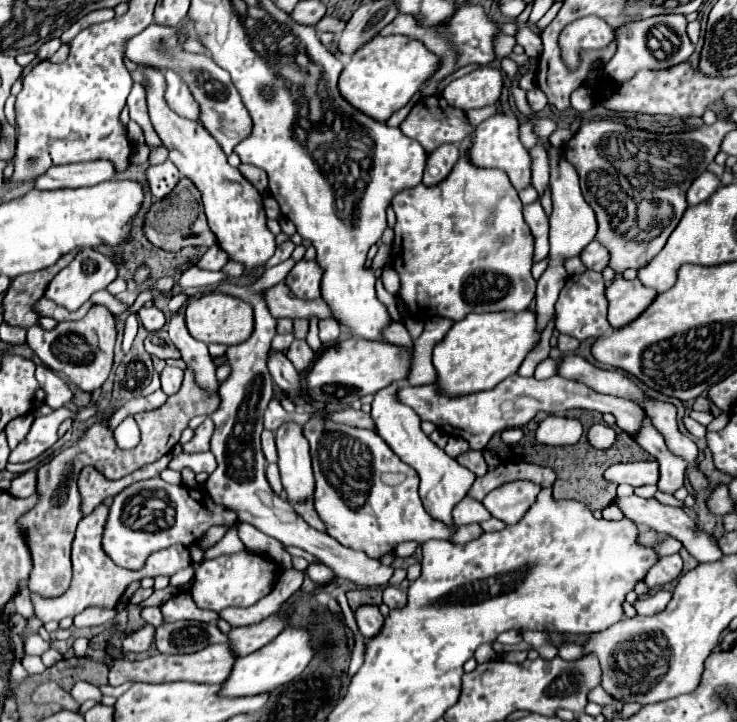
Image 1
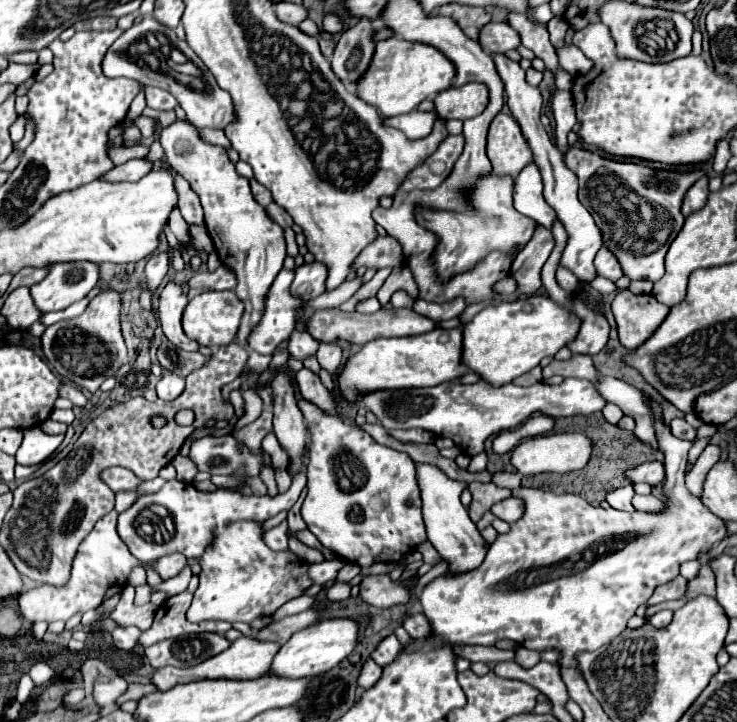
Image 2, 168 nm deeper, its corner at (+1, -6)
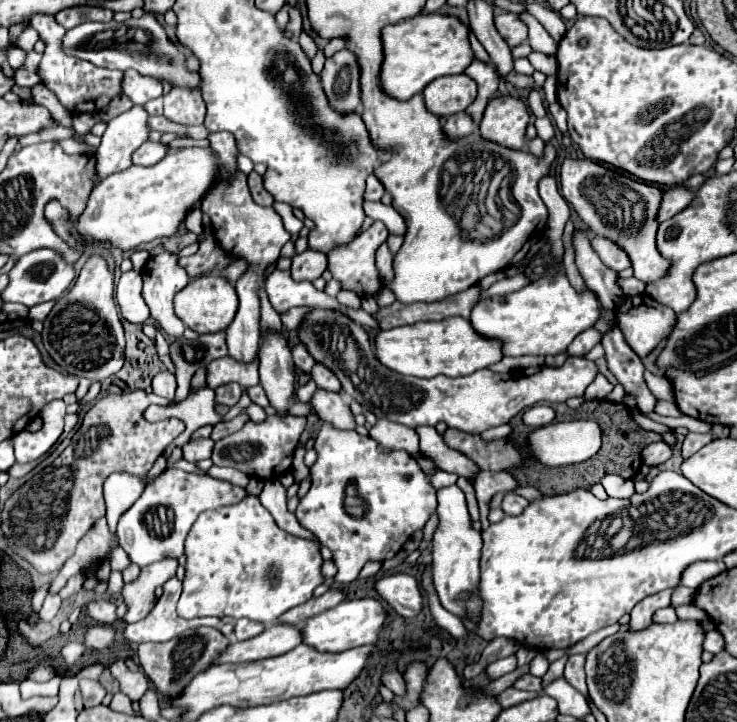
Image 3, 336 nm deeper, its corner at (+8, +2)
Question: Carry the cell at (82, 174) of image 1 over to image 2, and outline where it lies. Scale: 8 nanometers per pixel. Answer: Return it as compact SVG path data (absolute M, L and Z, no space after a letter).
M129 160L121 166L115 166L113 170L109 170L109 174L103 174L99 180L105 180L105 182L137 182L149 172L151 172L151 162Z

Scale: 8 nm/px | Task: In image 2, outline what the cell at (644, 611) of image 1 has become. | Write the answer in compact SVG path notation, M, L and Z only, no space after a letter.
M659 610L659 612L655 612L653 616L649 616L647 622L649 622L651 626L655 626L655 628L663 628L663 626L669 624L671 618L673 618L673 612L671 612L671 610Z

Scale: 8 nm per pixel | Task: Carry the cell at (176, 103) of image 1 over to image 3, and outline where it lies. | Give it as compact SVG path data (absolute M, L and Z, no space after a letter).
M126 70L122 80L122 92L134 102L134 104L146 104L148 100L154 100L162 96L162 82L158 78L142 76L136 70Z

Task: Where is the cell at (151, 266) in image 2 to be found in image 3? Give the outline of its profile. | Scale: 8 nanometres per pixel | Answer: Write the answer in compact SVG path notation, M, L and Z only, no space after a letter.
M157 330L156 333L156 349L160 360L164 363L168 371L175 374L175 367L169 357L169 346L164 336Z

